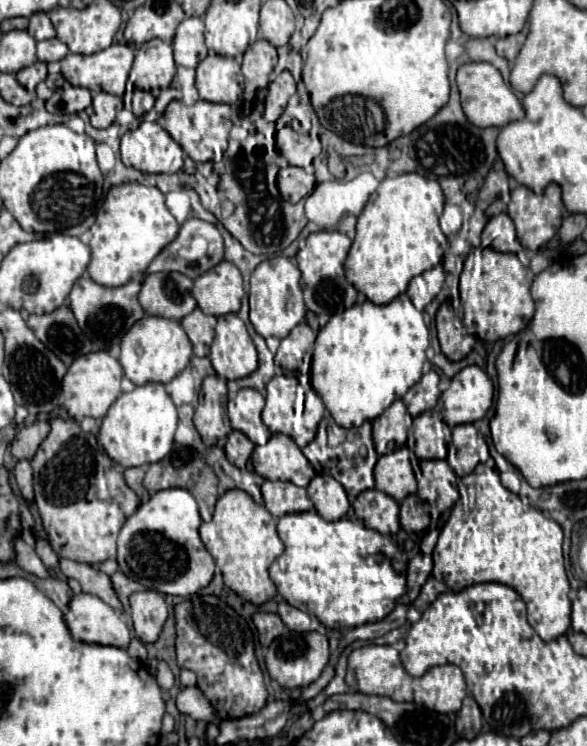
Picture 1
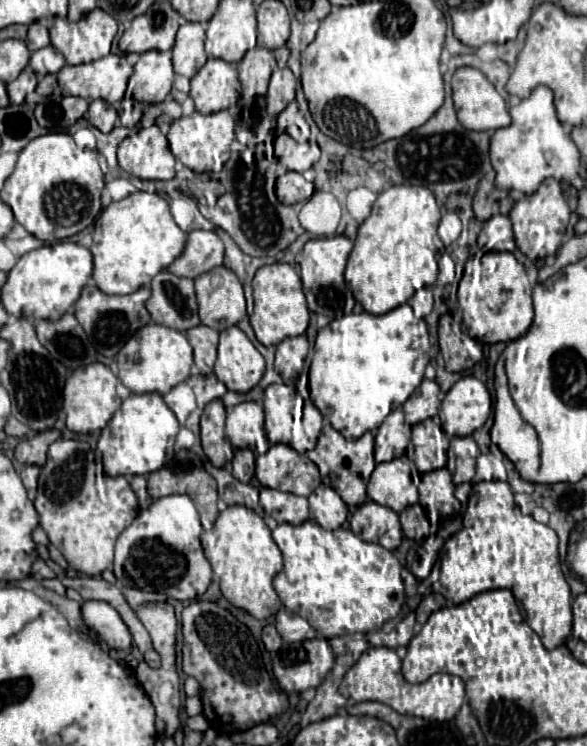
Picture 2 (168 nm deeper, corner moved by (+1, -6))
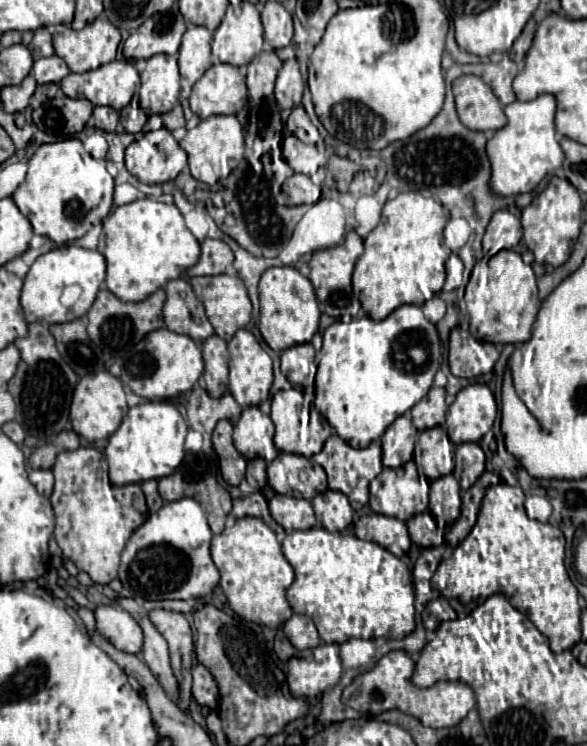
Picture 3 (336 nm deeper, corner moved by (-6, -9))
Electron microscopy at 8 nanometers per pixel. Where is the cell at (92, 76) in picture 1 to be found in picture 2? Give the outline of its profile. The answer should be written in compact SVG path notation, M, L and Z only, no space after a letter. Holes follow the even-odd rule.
M109 54L89 64L67 64L57 74L57 80L63 94L83 96L89 102L107 100L109 104L115 104L123 100L131 72L133 66L123 54Z

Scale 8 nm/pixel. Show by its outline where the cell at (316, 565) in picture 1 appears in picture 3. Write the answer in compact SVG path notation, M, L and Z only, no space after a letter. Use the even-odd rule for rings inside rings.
M314 527L286 535L282 551L296 573L288 589L288 603L294 613L314 619L324 643L344 643L352 637L404 639L414 631L416 609L410 571L378 543Z

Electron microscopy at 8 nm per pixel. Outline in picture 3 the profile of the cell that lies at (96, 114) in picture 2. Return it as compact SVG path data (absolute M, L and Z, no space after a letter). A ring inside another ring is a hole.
M94 107L94 127L100 131L114 131L118 127L118 111L112 107Z

